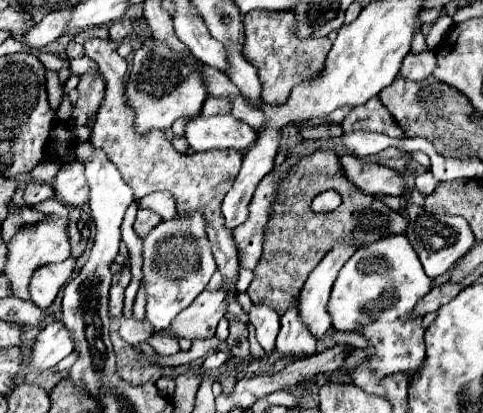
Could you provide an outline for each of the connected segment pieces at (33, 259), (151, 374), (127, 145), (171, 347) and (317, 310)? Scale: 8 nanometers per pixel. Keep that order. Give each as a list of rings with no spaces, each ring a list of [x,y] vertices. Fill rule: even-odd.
[[[49,215],[47,221],[23,227],[13,239],[7,243],[9,253],[7,253],[7,263],[5,263],[5,277],[9,279],[9,287],[13,291],[13,297],[19,299],[29,299],[29,281],[35,273],[35,269],[49,265],[49,263],[59,263],[65,261],[71,255],[71,245],[67,239],[67,219],[59,215]]]
[[[111,331],[109,335],[111,335],[111,341],[113,341],[115,355],[117,355],[119,375],[125,381],[139,385],[139,383],[147,383],[147,381],[155,383],[161,377],[161,367],[157,367],[157,365],[151,367],[151,365],[141,363],[141,355],[137,355],[137,351],[131,345],[127,345],[115,331]]]
[[[94,37],[85,41],[85,55],[98,64],[107,83],[105,101],[103,107],[99,107],[97,111],[97,121],[91,135],[93,147],[105,149],[109,159],[117,165],[119,173],[123,175],[125,183],[133,187],[135,199],[141,199],[153,191],[171,191],[177,199],[179,211],[195,211],[199,207],[207,219],[207,237],[211,241],[213,255],[223,280],[226,282],[235,279],[239,275],[239,257],[237,257],[231,229],[225,227],[225,219],[221,215],[221,203],[229,187],[233,185],[233,179],[237,177],[243,155],[235,149],[205,151],[205,153],[177,153],[173,145],[165,139],[165,133],[161,131],[151,131],[147,135],[137,137],[133,133],[133,123],[131,123],[133,111],[125,105],[127,98],[123,78],[128,70],[128,64],[116,52],[117,48],[118,44],[110,39]]]
[[[161,333],[151,335],[151,337],[149,337],[149,343],[151,343],[151,345],[155,347],[155,351],[159,351],[161,355],[173,355],[173,353],[179,351],[177,339],[175,339],[175,337],[169,337],[169,335],[161,335]]]
[[[355,241],[337,243],[325,255],[325,259],[313,269],[313,273],[309,275],[307,283],[301,289],[297,311],[301,315],[301,321],[305,323],[305,327],[309,327],[315,339],[321,339],[321,335],[325,335],[331,329],[331,317],[325,311],[325,305],[329,301],[331,287],[333,287],[333,281],[337,279],[339,269],[355,253],[357,249],[355,245],[357,245]]]

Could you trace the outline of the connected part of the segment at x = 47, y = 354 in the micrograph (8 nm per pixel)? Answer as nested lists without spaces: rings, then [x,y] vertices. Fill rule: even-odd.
[[[53,321],[45,325],[35,337],[27,363],[33,373],[41,373],[57,365],[71,351],[73,351],[73,341],[69,337],[69,331],[61,321]]]

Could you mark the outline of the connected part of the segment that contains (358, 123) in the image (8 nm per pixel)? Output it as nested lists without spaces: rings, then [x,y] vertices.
[[[373,97],[365,105],[351,109],[341,125],[343,125],[343,131],[347,133],[349,131],[377,131],[377,133],[387,133],[389,137],[403,135],[403,129],[397,127],[397,121],[387,111],[387,107],[383,107],[379,97]]]

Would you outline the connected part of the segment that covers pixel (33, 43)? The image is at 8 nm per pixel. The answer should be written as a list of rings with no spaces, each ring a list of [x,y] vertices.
[[[61,9],[61,11],[53,11],[49,13],[41,23],[33,25],[25,35],[23,35],[23,45],[27,49],[41,49],[49,43],[53,43],[55,39],[59,39],[65,31],[65,25],[69,21],[71,9]]]

